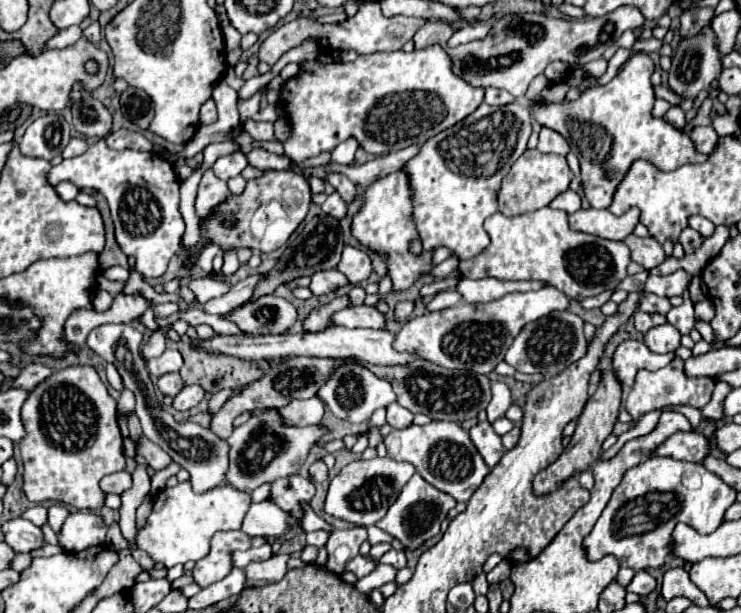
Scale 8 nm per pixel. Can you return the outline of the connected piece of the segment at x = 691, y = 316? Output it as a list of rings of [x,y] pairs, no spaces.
[[[689,292],[683,293],[684,302],[677,308],[671,308],[667,314],[667,322],[673,324],[681,334],[689,334],[693,330],[693,322],[695,322],[695,312],[693,312],[693,302],[689,298]]]

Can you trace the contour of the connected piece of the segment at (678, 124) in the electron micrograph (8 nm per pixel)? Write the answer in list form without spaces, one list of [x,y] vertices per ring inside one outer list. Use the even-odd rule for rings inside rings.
[[[677,106],[669,108],[669,112],[665,114],[665,120],[667,120],[669,124],[673,124],[675,128],[679,128],[679,130],[685,128],[685,112],[679,112]]]

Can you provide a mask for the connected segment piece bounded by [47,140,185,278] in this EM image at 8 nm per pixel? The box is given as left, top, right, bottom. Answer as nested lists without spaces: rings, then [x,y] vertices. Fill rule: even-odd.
[[[99,140],[91,144],[85,154],[63,160],[47,174],[47,182],[51,186],[57,186],[63,180],[73,182],[77,188],[89,186],[107,198],[115,224],[115,238],[121,250],[137,260],[135,270],[143,278],[157,278],[167,270],[171,256],[181,244],[185,222],[177,210],[179,180],[163,156],[135,150],[119,152],[111,150],[105,140]]]

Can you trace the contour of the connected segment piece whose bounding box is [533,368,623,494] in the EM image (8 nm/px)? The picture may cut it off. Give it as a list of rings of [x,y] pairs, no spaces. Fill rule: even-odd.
[[[605,370],[601,374],[601,382],[597,386],[597,392],[587,400],[585,408],[583,408],[583,414],[579,416],[577,420],[577,428],[575,428],[575,434],[569,442],[569,446],[563,450],[563,454],[559,456],[559,460],[555,464],[551,464],[549,468],[541,470],[535,480],[533,480],[533,488],[535,488],[535,494],[549,494],[551,490],[557,490],[561,486],[563,480],[571,478],[575,472],[583,472],[587,470],[591,464],[595,464],[595,460],[599,458],[601,454],[601,444],[603,440],[611,434],[613,430],[613,424],[617,420],[617,414],[619,414],[619,406],[621,406],[621,382],[617,380],[617,376],[613,374],[613,370]],[[609,416],[611,416],[611,428],[609,428]]]

